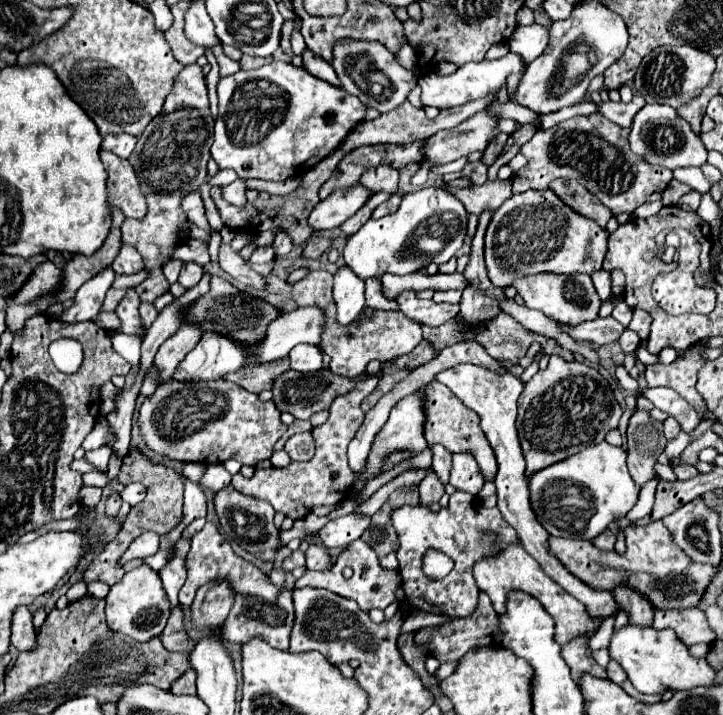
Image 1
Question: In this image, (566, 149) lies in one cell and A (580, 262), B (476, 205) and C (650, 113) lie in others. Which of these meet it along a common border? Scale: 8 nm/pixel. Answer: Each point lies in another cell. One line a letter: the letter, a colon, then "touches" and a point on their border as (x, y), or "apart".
A: touches (530, 189)
B: touches (511, 186)
C: touches (643, 157)

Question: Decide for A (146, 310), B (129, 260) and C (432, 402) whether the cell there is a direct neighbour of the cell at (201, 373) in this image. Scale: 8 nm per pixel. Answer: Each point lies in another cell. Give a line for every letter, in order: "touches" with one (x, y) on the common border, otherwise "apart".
A: apart
B: apart
C: apart

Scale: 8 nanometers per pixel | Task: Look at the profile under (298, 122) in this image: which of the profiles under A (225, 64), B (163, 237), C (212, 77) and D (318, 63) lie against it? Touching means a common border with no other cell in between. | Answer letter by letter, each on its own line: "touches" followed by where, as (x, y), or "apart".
A: touches (230, 74)
B: touches (211, 139)
C: touches (218, 99)
D: touches (321, 79)

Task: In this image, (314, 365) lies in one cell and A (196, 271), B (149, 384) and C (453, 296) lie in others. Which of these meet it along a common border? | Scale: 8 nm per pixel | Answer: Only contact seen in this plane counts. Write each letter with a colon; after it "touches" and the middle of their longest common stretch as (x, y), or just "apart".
A: apart
B: apart
C: apart

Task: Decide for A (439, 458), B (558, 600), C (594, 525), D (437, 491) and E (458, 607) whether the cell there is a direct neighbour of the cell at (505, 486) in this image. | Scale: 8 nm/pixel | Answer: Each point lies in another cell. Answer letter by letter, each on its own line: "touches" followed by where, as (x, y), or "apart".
A: apart
B: touches (555, 581)
C: touches (534, 510)
D: apart
E: touches (509, 523)

